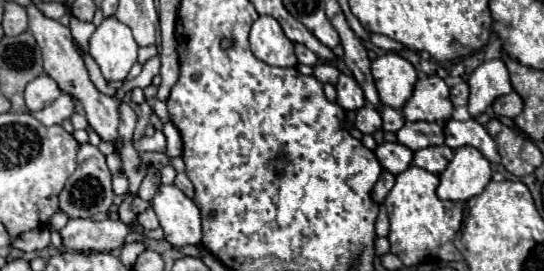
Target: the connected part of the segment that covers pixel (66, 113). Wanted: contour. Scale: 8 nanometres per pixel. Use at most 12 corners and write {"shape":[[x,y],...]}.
{"shape":[[62,94],[50,106],[30,112],[44,126],[60,124],[74,110],[72,96]]}

